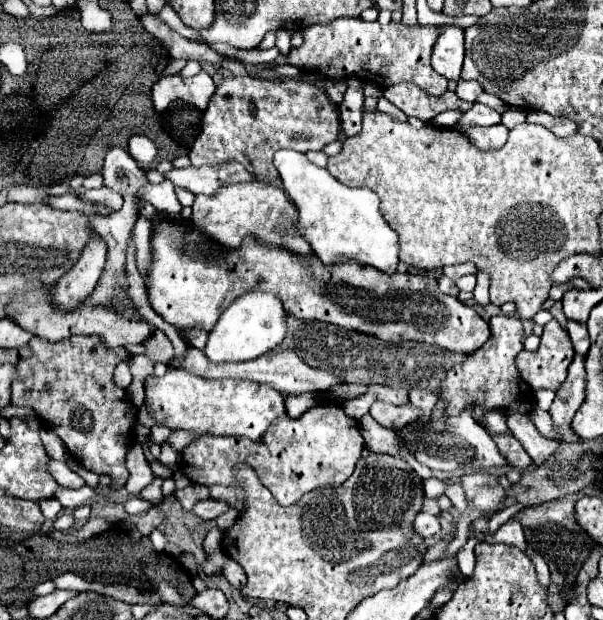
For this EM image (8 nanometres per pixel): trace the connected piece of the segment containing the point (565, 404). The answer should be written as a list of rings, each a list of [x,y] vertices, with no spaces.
[[[579,354],[573,358],[571,366],[569,366],[569,374],[567,380],[561,384],[561,388],[557,390],[557,396],[551,404],[551,416],[555,422],[555,428],[559,430],[559,434],[563,436],[565,442],[575,442],[579,440],[571,430],[569,430],[569,422],[573,420],[575,410],[581,406],[581,402],[585,400],[585,368],[583,368],[583,360]]]

